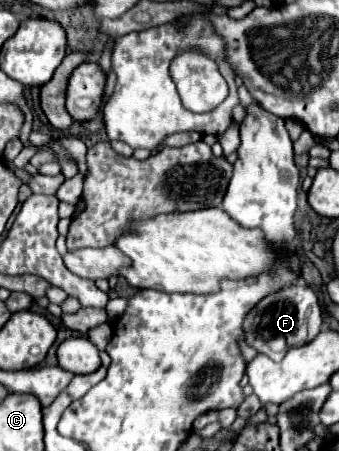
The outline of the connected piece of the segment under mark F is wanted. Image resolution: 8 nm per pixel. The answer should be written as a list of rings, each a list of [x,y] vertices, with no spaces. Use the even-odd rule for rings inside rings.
[[[302,284],[282,288],[280,292],[266,296],[244,320],[246,344],[272,360],[282,360],[290,348],[302,346],[318,336],[322,330],[322,314],[316,294]]]

